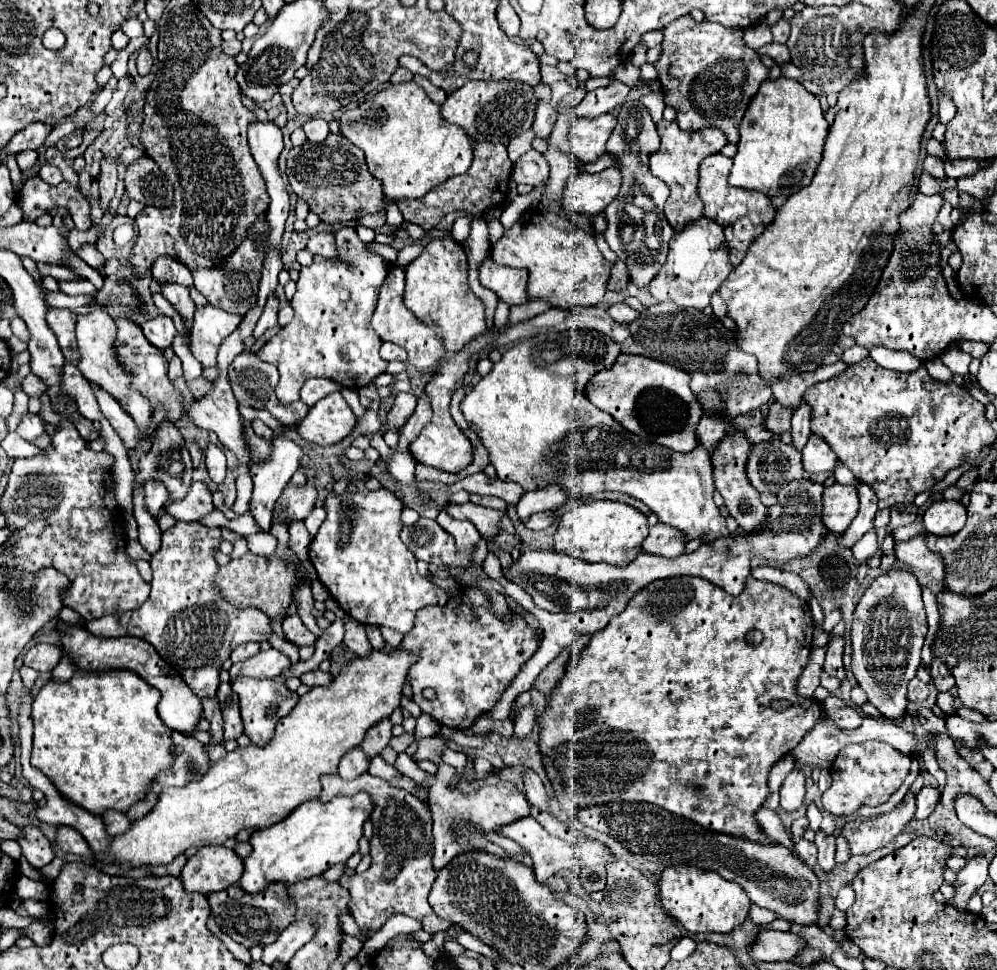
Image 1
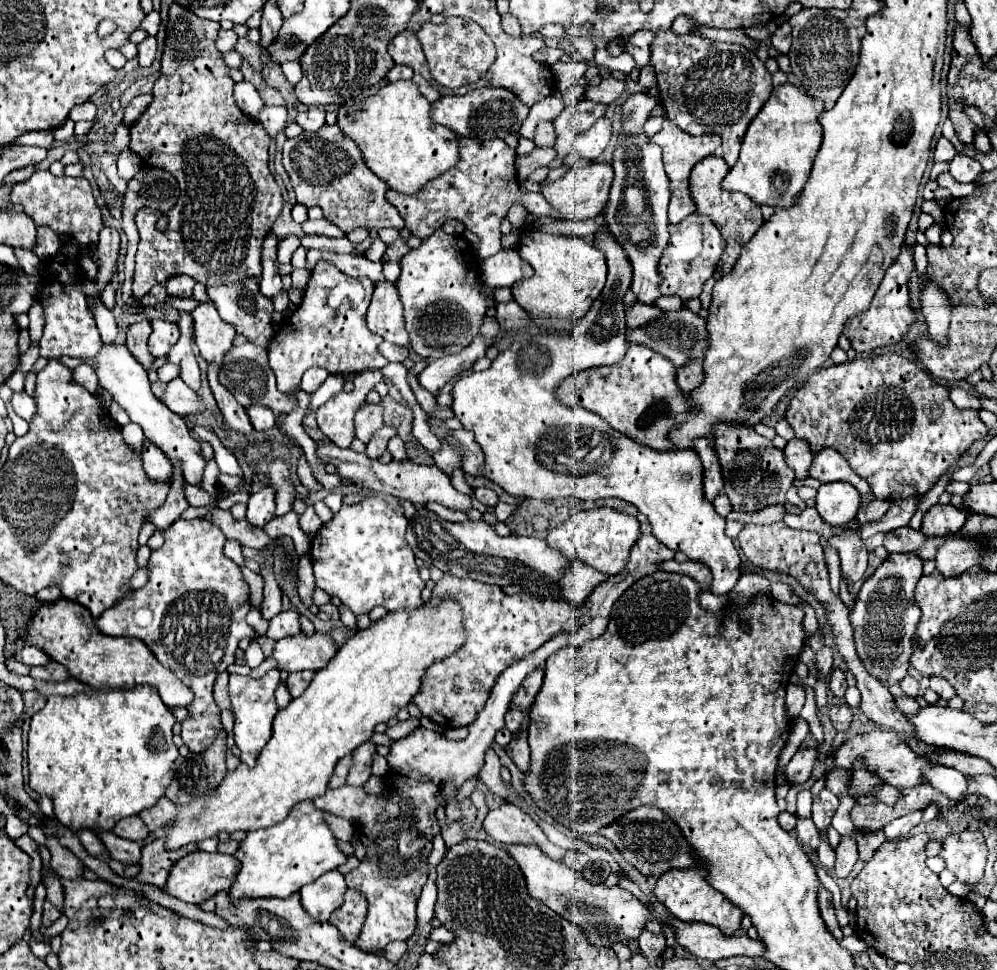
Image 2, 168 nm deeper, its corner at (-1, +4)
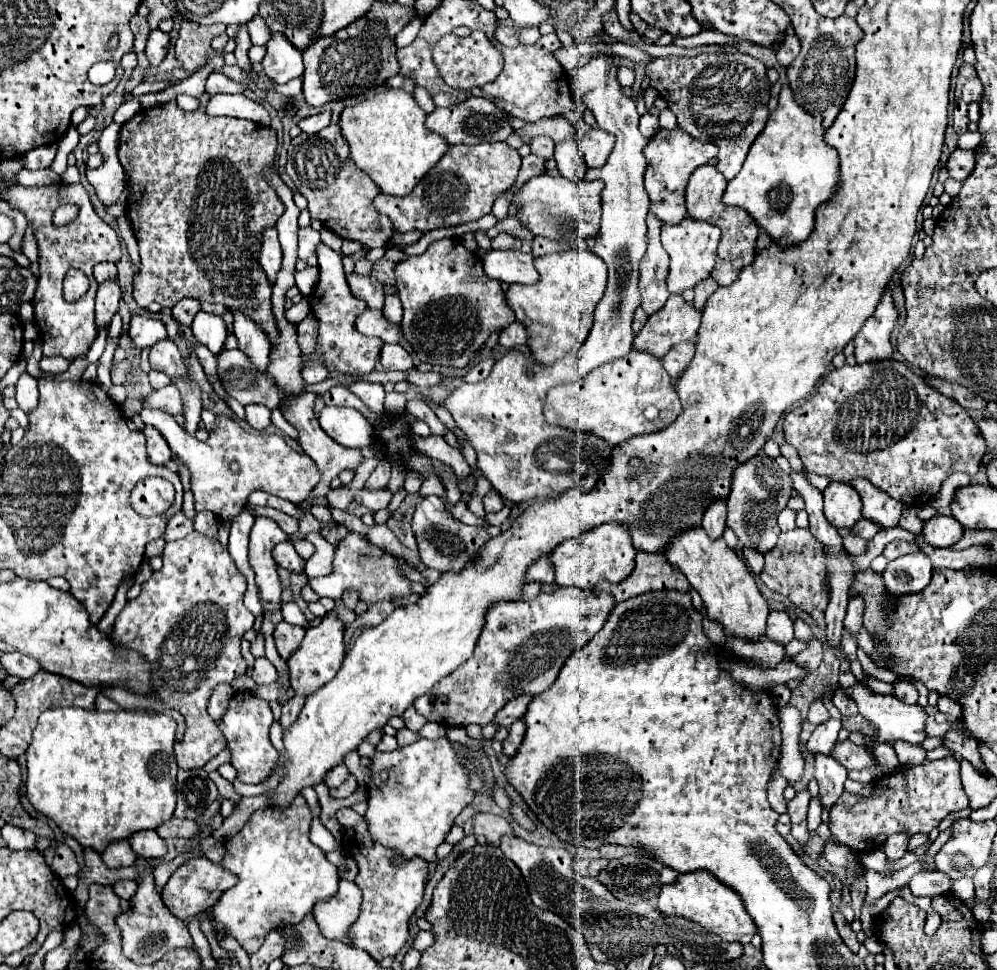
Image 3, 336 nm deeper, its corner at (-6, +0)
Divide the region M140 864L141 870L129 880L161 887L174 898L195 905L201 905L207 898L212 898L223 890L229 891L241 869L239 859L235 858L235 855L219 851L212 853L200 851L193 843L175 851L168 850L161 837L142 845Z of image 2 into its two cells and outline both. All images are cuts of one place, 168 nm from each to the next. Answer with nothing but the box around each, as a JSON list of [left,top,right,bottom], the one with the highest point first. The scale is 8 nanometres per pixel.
[[129,837,198,888],[164,850,241,905]]

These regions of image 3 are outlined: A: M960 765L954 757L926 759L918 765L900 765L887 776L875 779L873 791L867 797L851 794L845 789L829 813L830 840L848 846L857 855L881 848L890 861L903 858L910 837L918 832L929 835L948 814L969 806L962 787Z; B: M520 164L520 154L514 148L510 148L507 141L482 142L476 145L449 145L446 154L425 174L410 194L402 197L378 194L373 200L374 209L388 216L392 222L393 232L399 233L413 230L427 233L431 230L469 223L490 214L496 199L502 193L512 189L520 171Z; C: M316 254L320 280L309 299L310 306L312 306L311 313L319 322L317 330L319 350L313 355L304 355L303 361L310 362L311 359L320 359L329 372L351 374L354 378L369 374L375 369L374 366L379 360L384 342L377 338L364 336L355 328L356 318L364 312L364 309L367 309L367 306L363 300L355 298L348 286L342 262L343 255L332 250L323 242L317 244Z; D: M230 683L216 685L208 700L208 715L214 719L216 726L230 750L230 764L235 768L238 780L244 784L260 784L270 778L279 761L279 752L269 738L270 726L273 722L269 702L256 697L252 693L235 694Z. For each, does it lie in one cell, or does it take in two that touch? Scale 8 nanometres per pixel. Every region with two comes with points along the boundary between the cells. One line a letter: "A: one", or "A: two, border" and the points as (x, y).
A: two, border (911, 836), (904, 831), (892, 833), (883, 842), (881, 847)
B: one
C: one
D: two, border (235, 694), (229, 700), (222, 715), (215, 721)

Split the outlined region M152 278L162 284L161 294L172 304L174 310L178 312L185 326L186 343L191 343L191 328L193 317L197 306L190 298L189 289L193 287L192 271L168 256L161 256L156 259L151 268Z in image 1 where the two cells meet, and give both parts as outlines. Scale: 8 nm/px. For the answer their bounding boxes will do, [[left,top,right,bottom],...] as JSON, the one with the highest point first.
[[151,256,193,287],[161,284,197,343]]

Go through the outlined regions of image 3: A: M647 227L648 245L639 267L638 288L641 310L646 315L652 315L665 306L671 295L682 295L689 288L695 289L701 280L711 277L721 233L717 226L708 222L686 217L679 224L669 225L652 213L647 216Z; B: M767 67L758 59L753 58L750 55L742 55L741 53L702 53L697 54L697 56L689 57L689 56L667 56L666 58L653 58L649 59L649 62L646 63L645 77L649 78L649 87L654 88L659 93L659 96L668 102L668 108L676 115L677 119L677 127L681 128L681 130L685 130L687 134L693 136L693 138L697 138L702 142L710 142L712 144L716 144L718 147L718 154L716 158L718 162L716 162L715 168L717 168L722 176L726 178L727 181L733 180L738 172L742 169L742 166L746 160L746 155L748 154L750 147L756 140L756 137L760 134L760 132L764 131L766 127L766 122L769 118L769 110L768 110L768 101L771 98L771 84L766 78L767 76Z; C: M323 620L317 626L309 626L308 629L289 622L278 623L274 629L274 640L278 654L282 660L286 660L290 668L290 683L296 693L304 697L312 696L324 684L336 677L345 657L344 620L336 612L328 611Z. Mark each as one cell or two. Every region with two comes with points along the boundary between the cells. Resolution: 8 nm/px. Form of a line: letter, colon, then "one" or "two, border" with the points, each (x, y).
A: two, border (663, 223), (660, 226), (660, 243), (668, 257), (665, 281), (670, 295)
B: one
C: two, border (306, 629), (299, 645), (287, 661)

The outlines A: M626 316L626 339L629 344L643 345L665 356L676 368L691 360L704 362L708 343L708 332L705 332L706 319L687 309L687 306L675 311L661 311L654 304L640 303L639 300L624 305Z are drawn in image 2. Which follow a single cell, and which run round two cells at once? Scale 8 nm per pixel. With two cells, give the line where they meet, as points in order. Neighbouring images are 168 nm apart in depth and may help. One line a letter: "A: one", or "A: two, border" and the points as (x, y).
A: two, border (662, 311), (657, 318), (650, 322), (638, 327), (627, 327)

